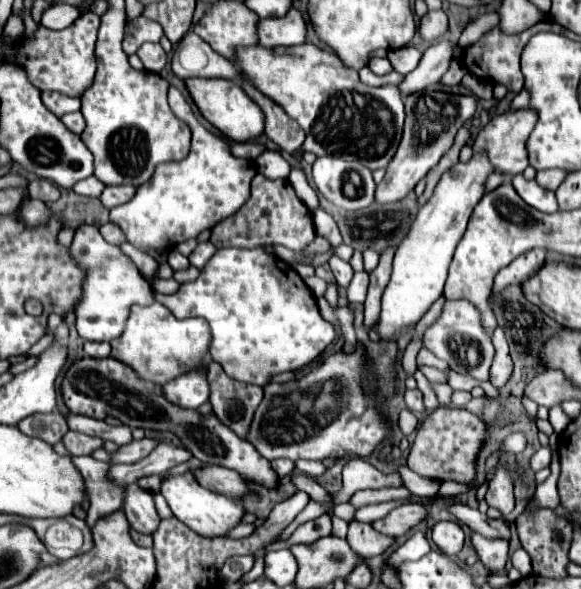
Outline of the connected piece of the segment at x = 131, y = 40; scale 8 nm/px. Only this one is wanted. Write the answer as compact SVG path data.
M141 16L139 20L131 22L131 32L123 40L123 52L125 54L135 54L137 48L143 42L159 42L161 36L163 36L161 24L155 22L155 20L149 20L145 16Z

